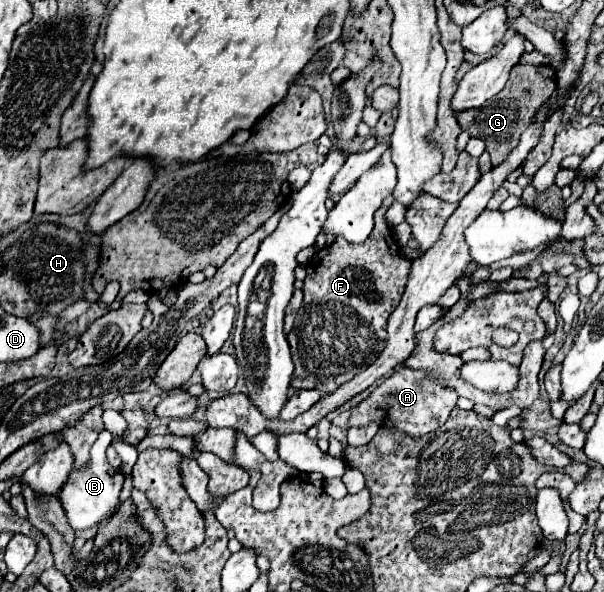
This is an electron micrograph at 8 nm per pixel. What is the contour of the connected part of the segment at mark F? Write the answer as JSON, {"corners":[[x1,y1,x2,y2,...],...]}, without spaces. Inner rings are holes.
{"corners":[[386,198,378,214,374,214,374,230,370,238,362,244,350,244,344,238,336,238,330,246,318,250,312,260,306,264,308,276,304,280,304,304,296,314,294,328,288,334,292,360,294,360,294,374,292,386,294,388,308,388,320,390,322,394,336,392,344,382,352,380,356,374,364,372,370,364,374,364,386,346,386,327,390,314,400,304,404,294,406,278,410,272,410,260,402,254,394,254,394,238,392,230,386,222,386,210,392,206,394,198]]}

